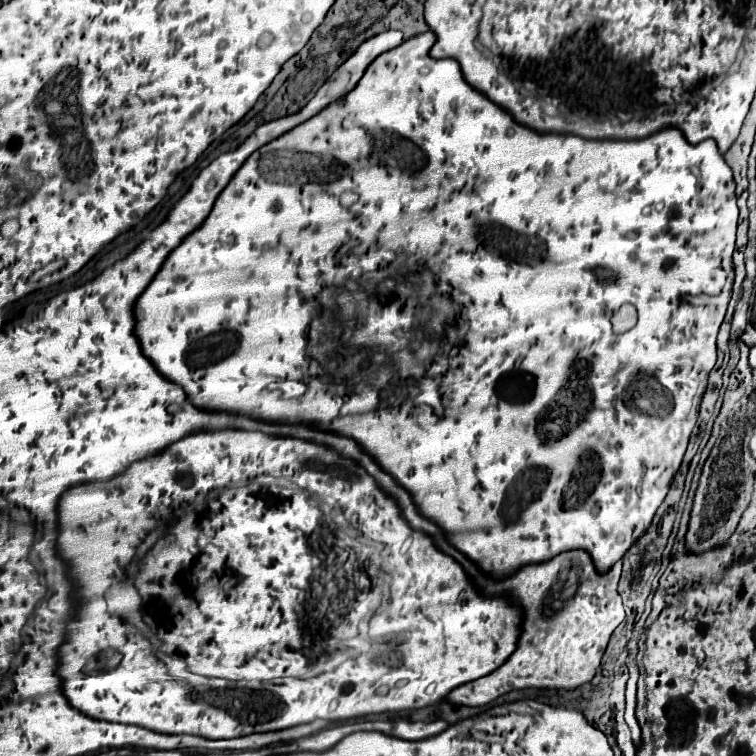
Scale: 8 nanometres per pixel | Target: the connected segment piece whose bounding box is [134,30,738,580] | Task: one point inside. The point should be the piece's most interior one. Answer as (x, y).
(513, 220)

